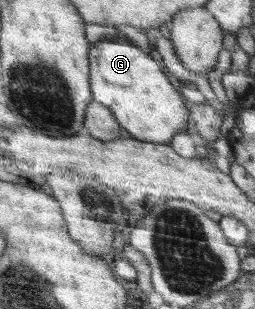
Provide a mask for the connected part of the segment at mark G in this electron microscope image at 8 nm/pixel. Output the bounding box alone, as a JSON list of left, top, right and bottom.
[91,41,190,144]

